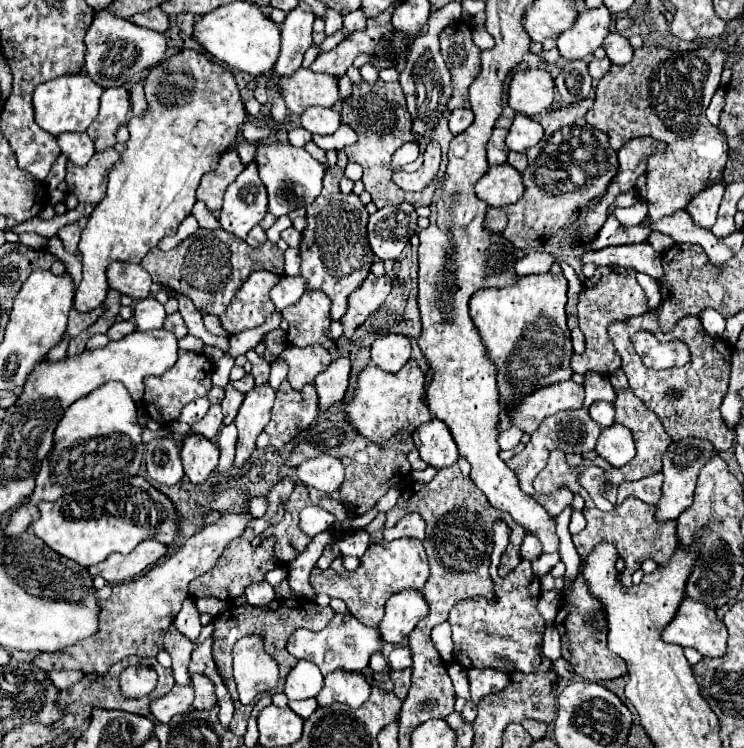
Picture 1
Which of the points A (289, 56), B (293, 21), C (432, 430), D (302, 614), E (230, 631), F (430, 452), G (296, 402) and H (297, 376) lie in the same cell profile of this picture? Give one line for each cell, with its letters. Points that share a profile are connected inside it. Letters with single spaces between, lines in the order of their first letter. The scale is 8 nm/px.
A B
C F
D E
G
H

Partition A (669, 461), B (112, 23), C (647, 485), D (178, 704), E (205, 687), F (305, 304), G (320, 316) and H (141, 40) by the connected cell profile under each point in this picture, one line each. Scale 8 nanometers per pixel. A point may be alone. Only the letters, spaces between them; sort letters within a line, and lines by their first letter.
A
B H
C
D
E
F G

